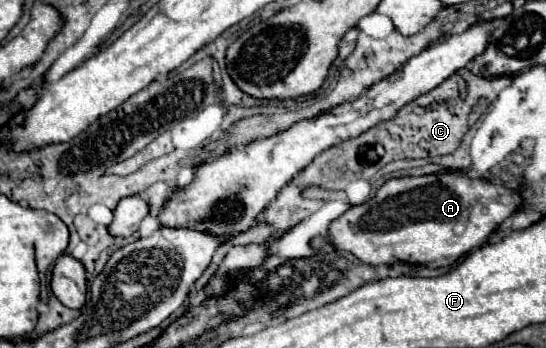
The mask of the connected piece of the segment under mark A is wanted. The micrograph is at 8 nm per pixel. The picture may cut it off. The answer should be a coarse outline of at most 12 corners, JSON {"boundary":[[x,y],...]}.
{"boundary":[[461,174],[387,180],[311,238],[453,266],[521,204]]}

